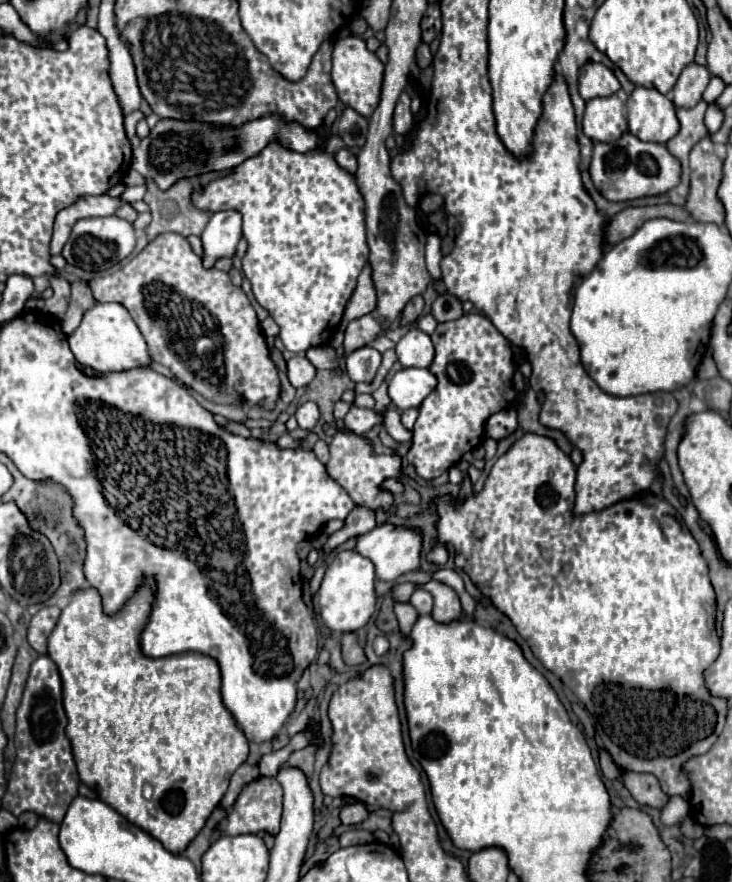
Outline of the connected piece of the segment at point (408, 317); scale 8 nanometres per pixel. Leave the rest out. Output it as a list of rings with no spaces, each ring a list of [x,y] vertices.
[[[417,295],[417,297],[413,297],[413,299],[405,305],[401,325],[409,325],[409,323],[413,323],[413,321],[421,315],[421,311],[423,311],[423,297]]]

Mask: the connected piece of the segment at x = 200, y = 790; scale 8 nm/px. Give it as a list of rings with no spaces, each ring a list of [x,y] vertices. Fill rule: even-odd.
[[[145,577],[145,581],[139,585],[139,589],[129,597],[129,601],[123,605],[123,609],[119,609],[115,615],[105,615],[103,607],[101,607],[101,597],[97,593],[97,589],[87,587],[87,589],[77,589],[71,595],[69,605],[61,611],[61,617],[55,625],[55,629],[49,635],[49,645],[47,645],[47,655],[53,659],[53,663],[59,669],[61,681],[63,681],[63,707],[67,713],[67,737],[71,739],[71,747],[73,747],[73,757],[77,763],[77,771],[81,781],[91,787],[93,791],[97,791],[97,795],[101,797],[103,803],[107,803],[109,807],[113,807],[119,815],[123,815],[125,819],[129,819],[133,825],[141,827],[143,831],[151,833],[157,841],[161,841],[161,845],[165,845],[165,849],[169,853],[179,855],[189,843],[191,839],[201,831],[201,827],[205,825],[207,817],[211,815],[211,811],[219,805],[221,797],[227,791],[229,785],[229,777],[233,775],[233,771],[247,761],[249,755],[249,743],[245,739],[245,735],[241,733],[241,729],[237,727],[233,715],[225,709],[223,701],[221,701],[221,671],[219,665],[213,657],[203,655],[203,653],[179,653],[179,655],[167,655],[167,657],[159,657],[159,659],[151,659],[147,655],[143,655],[141,645],[139,645],[139,637],[141,631],[145,629],[147,621],[149,621],[149,613],[155,601],[155,589],[153,589],[153,579]],[[143,783],[151,783],[153,785],[153,797],[151,799],[143,799],[141,789]]]

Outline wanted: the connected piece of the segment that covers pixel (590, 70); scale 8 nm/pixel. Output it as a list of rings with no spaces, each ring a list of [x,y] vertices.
[[[585,63],[579,69],[579,93],[585,101],[593,97],[609,97],[619,91],[619,81],[603,63]]]

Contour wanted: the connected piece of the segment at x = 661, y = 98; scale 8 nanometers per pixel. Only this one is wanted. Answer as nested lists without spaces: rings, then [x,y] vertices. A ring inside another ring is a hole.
[[[635,87],[625,105],[629,133],[641,141],[667,143],[677,135],[679,121],[675,115],[675,105],[657,89]]]

